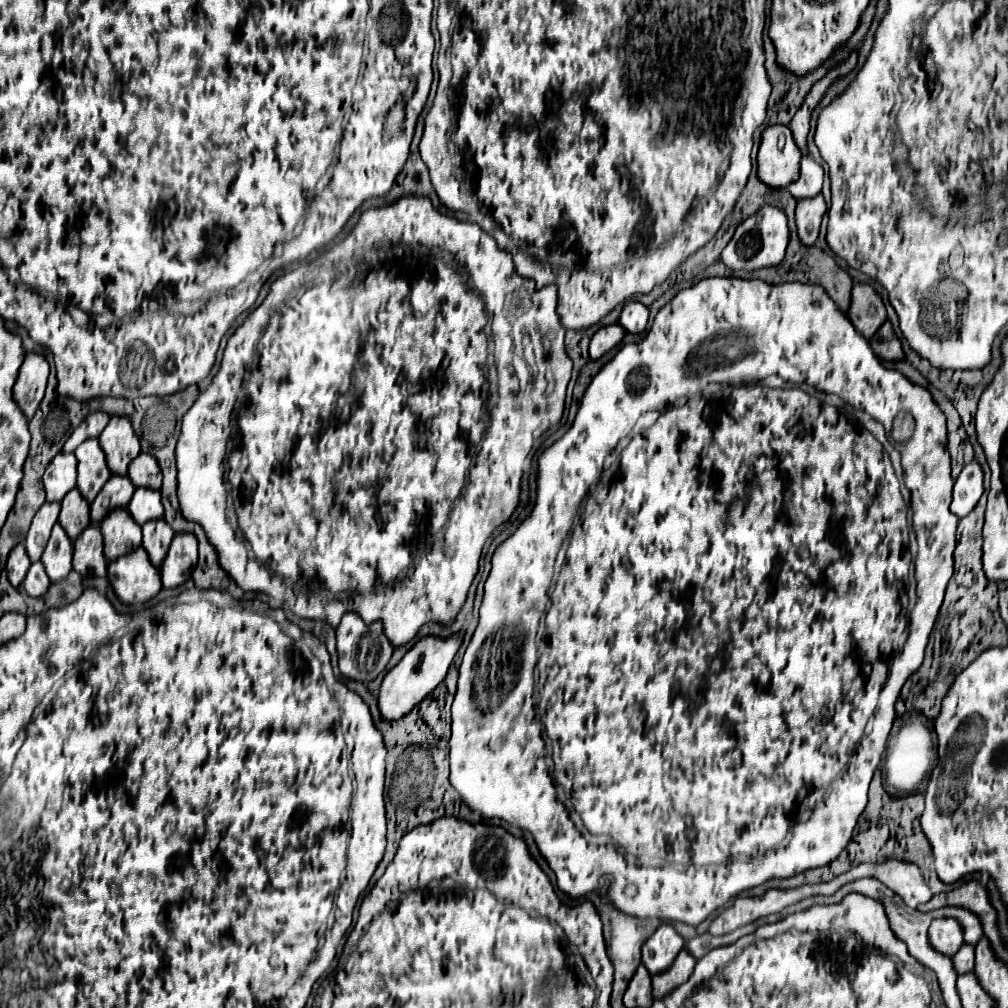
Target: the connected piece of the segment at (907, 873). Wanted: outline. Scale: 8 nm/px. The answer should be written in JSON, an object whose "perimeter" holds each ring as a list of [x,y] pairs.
{"perimeter":[[[884,859],[882,863],[862,863],[854,869],[850,869],[848,873],[842,873],[840,877],[834,877],[832,881],[826,881],[826,883],[818,883],[818,885],[804,885],[802,887],[802,897],[808,897],[808,895],[832,895],[834,891],[838,891],[842,885],[850,883],[850,881],[856,881],[856,879],[862,879],[862,877],[876,877],[878,881],[882,881],[888,889],[892,889],[896,895],[902,897],[902,901],[906,905],[910,905],[912,909],[918,905],[918,903],[926,903],[930,897],[932,897],[932,891],[930,887],[926,885],[924,877],[922,877],[922,871],[916,863],[910,863],[910,861],[902,861],[902,859]]]}

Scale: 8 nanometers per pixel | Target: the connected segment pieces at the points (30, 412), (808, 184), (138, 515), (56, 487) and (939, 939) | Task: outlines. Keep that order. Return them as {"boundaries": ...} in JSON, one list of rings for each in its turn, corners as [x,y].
{"boundaries":[[[[28,353],[24,357],[24,365],[20,367],[16,385],[14,385],[14,401],[20,411],[32,419],[46,389],[48,379],[48,361],[40,353]]],[[[804,157],[800,165],[800,177],[788,185],[788,191],[796,199],[814,197],[822,189],[822,177],[824,177],[822,165],[818,165],[812,157]]],[[[136,489],[132,495],[132,501],[128,503],[128,511],[134,517],[136,523],[144,525],[150,519],[162,517],[164,509],[160,503],[160,491],[156,489]]],[[[58,453],[46,467],[44,491],[46,501],[62,501],[64,495],[76,487],[76,457],[74,453]]],[[[954,917],[934,919],[930,925],[930,931],[928,931],[928,937],[930,937],[930,943],[934,949],[952,957],[964,943],[964,929]]]]}

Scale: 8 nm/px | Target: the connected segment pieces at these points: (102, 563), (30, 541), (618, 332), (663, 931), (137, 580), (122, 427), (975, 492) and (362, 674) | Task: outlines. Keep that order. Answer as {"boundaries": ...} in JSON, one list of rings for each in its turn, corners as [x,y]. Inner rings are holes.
{"boundaries":[[[[90,523],[74,541],[74,571],[88,575],[88,569],[92,569],[96,577],[106,577],[106,559],[102,553],[102,533],[98,523]]],[[[44,503],[36,511],[30,531],[26,535],[26,541],[24,541],[24,547],[28,549],[28,557],[32,561],[40,561],[40,555],[44,551],[44,545],[48,543],[52,525],[58,519],[58,511],[60,511],[60,503]]],[[[618,323],[600,327],[600,329],[594,333],[592,341],[590,341],[590,357],[592,357],[592,359],[602,357],[606,351],[610,351],[612,347],[616,347],[616,345],[622,341],[624,333],[626,333],[624,327],[618,325]]],[[[662,923],[656,933],[642,945],[642,963],[650,975],[666,971],[684,947],[682,937],[670,923]]],[[[140,547],[108,563],[108,581],[124,603],[144,603],[162,589],[160,569],[146,555]]],[[[112,415],[98,441],[106,453],[106,463],[112,473],[126,475],[130,461],[140,453],[140,439],[134,433],[128,417]]],[[[978,461],[968,463],[954,483],[954,499],[950,511],[958,517],[966,517],[984,493],[984,473]]],[[[344,613],[340,625],[336,627],[336,647],[338,647],[338,657],[340,657],[340,673],[344,677],[370,683],[376,679],[388,665],[394,645],[384,637],[384,627],[382,621],[374,621],[372,625],[366,625],[358,613]]]]}

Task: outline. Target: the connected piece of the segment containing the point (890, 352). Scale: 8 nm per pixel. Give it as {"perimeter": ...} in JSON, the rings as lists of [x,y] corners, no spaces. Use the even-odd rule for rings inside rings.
{"perimeter":[[[884,321],[884,325],[874,333],[872,341],[870,341],[874,353],[884,359],[884,361],[896,361],[896,359],[902,359],[904,357],[904,351],[902,351],[902,343],[900,339],[896,337],[890,321]]]}

